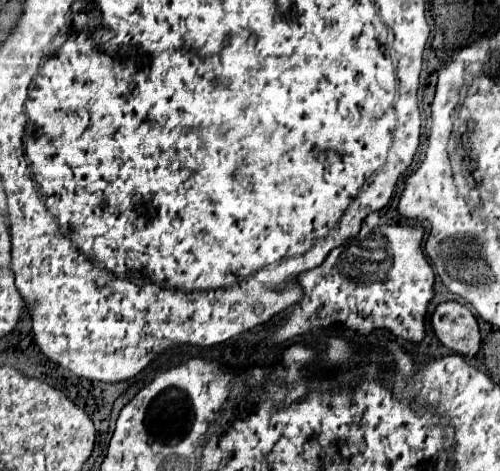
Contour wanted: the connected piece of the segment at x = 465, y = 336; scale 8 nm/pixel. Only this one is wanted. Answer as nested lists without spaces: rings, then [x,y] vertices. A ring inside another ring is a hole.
[[[441,301],[431,315],[431,327],[447,349],[465,357],[473,357],[479,351],[479,325],[465,305],[457,301]]]

